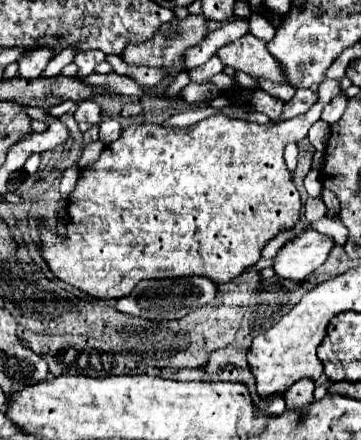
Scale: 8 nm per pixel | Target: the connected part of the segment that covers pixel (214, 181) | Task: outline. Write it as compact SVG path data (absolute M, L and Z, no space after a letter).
M324 80L318 102L296 118L258 126L214 114L186 128L166 130L158 124L132 124L120 138L108 144L100 160L80 172L78 184L68 200L70 224L66 238L40 230L42 258L50 270L70 286L94 298L122 298L144 278L204 276L216 284L236 278L246 266L260 260L260 250L278 234L292 232L300 222L300 194L284 162L288 142L306 138L310 126L320 120L322 108L340 94L340 80Z

